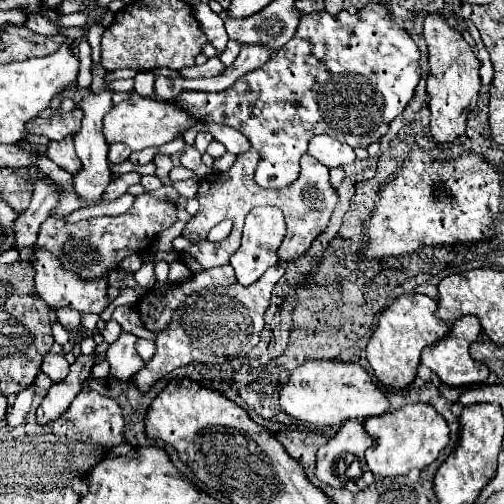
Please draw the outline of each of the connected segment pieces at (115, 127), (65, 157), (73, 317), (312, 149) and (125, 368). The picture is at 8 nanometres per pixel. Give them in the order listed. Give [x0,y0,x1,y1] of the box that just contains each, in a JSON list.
[[103,93,197,151],[47,137,81,173],[57,309,83,347],[307,135,355,167],[107,333,145,381]]

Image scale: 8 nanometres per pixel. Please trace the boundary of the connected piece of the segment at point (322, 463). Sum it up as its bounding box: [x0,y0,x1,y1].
[317,423,373,487]

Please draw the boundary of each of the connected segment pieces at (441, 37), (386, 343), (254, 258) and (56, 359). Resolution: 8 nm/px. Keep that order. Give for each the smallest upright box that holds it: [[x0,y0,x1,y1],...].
[[423,15,481,143],[367,293,449,389],[233,207,285,285],[41,353,69,383]]

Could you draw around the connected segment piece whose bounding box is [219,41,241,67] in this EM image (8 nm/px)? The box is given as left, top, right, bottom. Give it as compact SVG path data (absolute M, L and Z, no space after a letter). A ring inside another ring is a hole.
M229 41L229 45L227 45L225 53L221 53L221 55L219 55L221 63L223 63L225 67L229 67L229 65L231 65L231 63L237 59L237 55L239 55L239 49L241 49L241 45L237 45L237 41Z

